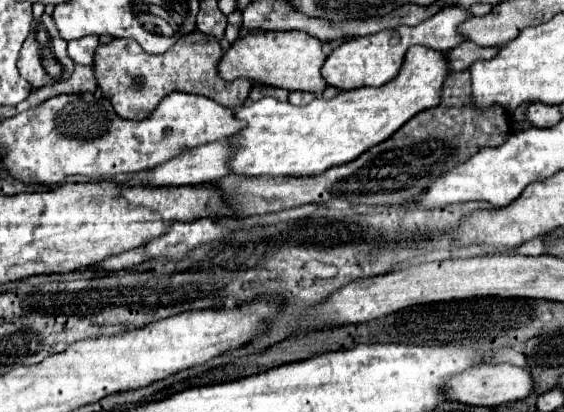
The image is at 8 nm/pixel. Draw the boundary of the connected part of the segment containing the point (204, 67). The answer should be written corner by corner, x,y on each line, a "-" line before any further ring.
193,31
187,33
181,41
177,41
173,49
169,49
163,55
145,53
137,41
113,39
111,43
99,45
95,49
93,69
99,89
113,103
115,111
121,113
123,119
143,119
149,117
153,109
159,105
159,101
173,91
205,95
217,101
219,105
231,109
243,105
251,93
253,83
249,79
235,79
235,81
221,79
217,71
221,57
223,49
219,39

